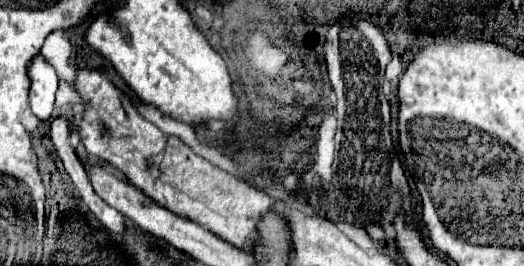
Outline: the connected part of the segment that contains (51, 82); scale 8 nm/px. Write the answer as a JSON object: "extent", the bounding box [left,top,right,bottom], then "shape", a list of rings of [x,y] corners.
{"extent":[30,55,58,121],"shape":[[[42,55],[34,57],[30,63],[30,109],[40,121],[48,121],[54,107],[54,95],[58,89],[58,77],[52,65],[44,61]]]}

